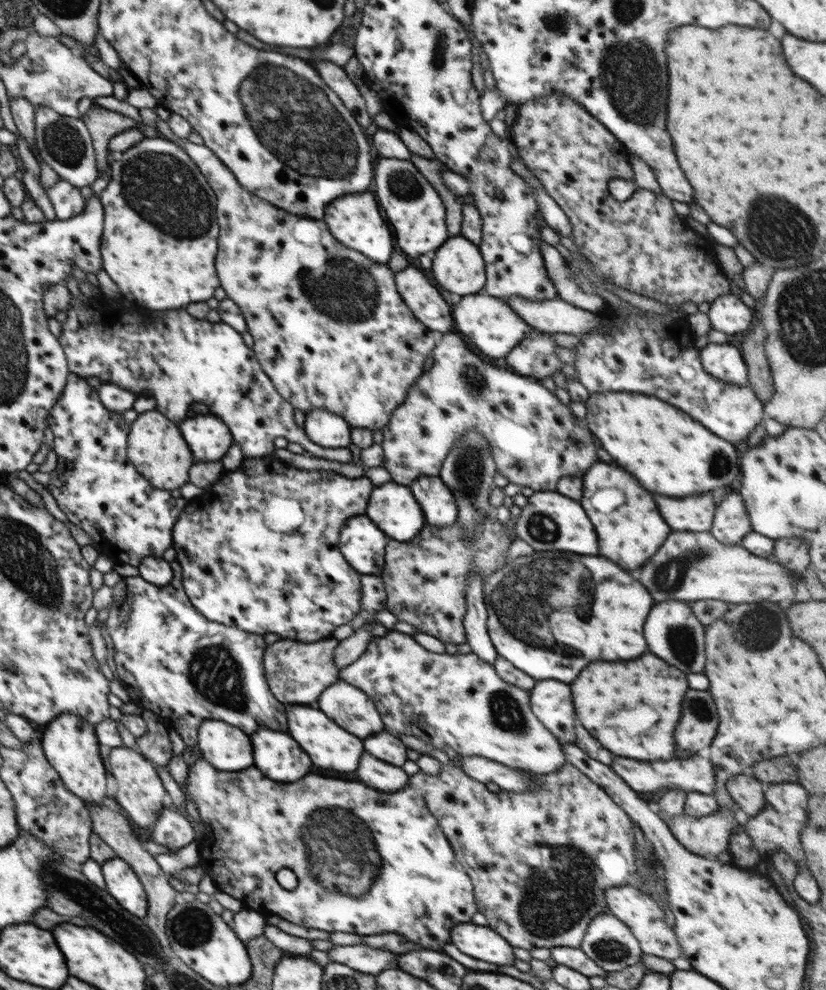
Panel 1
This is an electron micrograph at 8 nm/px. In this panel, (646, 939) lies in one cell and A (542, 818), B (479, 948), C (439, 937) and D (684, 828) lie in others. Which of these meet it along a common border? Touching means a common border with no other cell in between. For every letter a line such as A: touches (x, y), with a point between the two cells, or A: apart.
A: touches (611, 887)
B: apart
C: apart
D: apart

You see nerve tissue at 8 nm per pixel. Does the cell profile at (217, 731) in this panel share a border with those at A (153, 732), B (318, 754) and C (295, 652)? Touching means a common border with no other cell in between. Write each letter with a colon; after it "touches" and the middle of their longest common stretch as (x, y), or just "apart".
A: apart
B: apart
C: apart

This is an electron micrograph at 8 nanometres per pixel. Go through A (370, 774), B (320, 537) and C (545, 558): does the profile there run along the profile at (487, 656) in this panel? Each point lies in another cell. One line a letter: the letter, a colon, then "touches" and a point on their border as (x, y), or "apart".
A: apart
B: apart
C: touches (486, 620)

